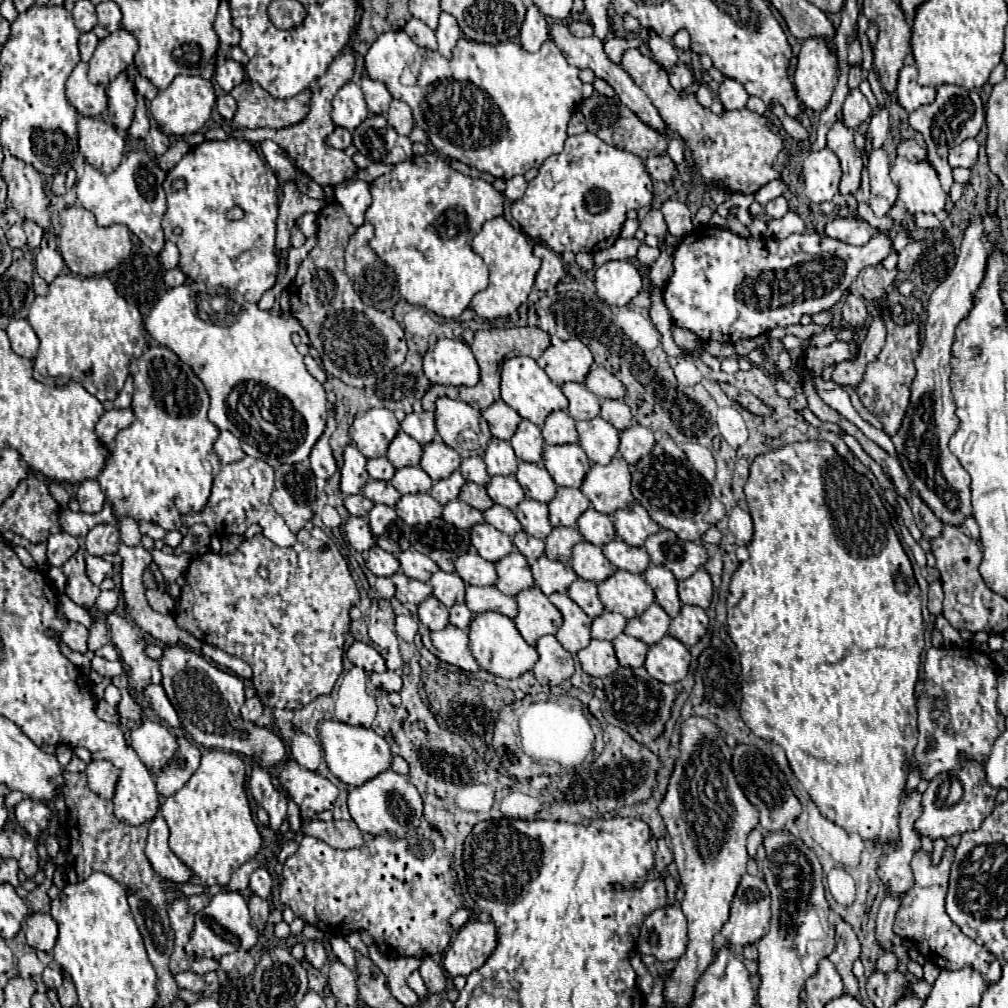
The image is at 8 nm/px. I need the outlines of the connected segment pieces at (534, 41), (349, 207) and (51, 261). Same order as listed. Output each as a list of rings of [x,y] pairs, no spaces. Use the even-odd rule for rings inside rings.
[[[536,4],[528,6],[526,20],[520,28],[522,48],[526,48],[528,52],[536,52],[548,40],[550,40],[550,24],[548,24],[546,16],[542,16],[542,12],[538,10]]]
[[[346,180],[334,186],[334,196],[336,196],[336,202],[342,204],[350,222],[354,226],[360,226],[364,222],[364,212],[370,206],[368,184],[362,180]]]
[[[46,234],[46,238],[42,240],[42,246],[34,258],[34,264],[36,264],[36,272],[50,284],[64,268],[64,260],[62,260],[58,248],[48,244],[48,236],[50,234]]]

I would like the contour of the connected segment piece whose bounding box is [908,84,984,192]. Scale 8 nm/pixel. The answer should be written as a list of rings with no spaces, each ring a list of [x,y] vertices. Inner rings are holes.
[[[944,84],[938,88],[936,100],[928,106],[914,110],[908,118],[908,122],[916,132],[920,132],[924,136],[924,142],[928,146],[930,164],[936,168],[944,192],[950,192],[950,186],[954,184],[954,180],[952,180],[952,168],[948,166],[948,150],[960,142],[964,142],[966,138],[974,138],[980,132],[980,128],[984,124],[984,106],[982,106],[980,96],[974,94],[974,100],[972,100],[968,90],[964,90],[960,86]]]

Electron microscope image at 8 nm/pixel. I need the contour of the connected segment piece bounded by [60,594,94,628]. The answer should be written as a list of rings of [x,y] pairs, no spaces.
[[[64,594],[60,596],[60,606],[62,606],[62,612],[64,612],[66,618],[70,618],[70,620],[74,620],[74,622],[80,622],[80,624],[84,624],[86,628],[92,628],[94,620],[92,620],[92,616],[90,616],[90,612],[88,612],[86,608],[74,604],[74,602],[72,602],[68,596],[64,596]]]

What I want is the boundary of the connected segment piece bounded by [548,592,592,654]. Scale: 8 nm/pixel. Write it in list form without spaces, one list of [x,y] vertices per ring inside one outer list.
[[[554,592],[548,596],[548,600],[560,610],[564,622],[556,634],[556,640],[572,654],[576,654],[578,650],[582,650],[590,640],[590,618],[586,616],[586,612],[574,604],[568,594],[564,592]]]

